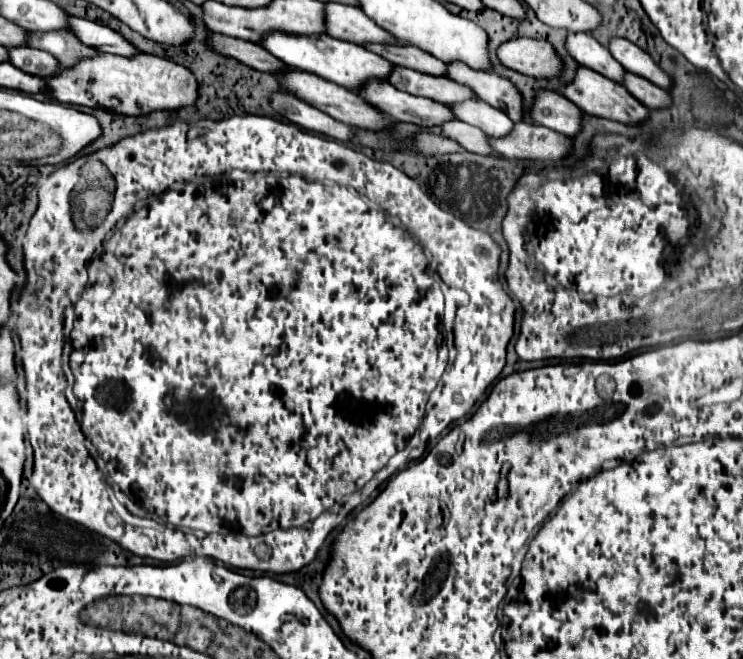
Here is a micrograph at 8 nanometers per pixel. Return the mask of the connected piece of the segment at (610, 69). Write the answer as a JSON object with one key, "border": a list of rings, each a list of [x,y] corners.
{"border":[[[568,33],[566,49],[576,59],[576,63],[598,71],[604,77],[612,77],[612,81],[622,81],[624,67],[588,33]]]}

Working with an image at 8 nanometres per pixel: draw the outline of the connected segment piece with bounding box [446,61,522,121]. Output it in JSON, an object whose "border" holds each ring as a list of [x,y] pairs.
{"border":[[[450,61],[446,63],[446,77],[470,87],[482,101],[494,105],[496,109],[502,109],[508,113],[512,121],[522,121],[522,105],[520,105],[520,93],[516,87],[494,73],[484,71],[472,71],[462,61]]]}

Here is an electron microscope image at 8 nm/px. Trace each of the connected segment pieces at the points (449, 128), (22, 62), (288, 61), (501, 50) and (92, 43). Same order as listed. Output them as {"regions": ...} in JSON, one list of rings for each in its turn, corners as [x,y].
{"regions":[[[[458,119],[444,121],[444,125],[440,125],[440,129],[442,129],[444,135],[448,135],[448,137],[460,141],[460,145],[466,147],[466,151],[480,153],[480,155],[500,157],[498,153],[494,153],[494,151],[488,147],[486,135],[484,135],[480,129],[476,129],[476,127],[468,125],[468,123],[464,123],[464,121],[458,121]]],[[[8,47],[8,61],[30,73],[30,75],[38,75],[38,77],[50,77],[50,73],[54,75],[58,71],[58,61],[46,53],[46,51],[40,51],[40,49],[32,49],[32,47]]],[[[266,31],[262,35],[262,39],[258,41],[260,47],[268,49],[268,53],[272,53],[276,59],[284,61],[284,65],[292,65],[294,69],[304,69],[310,73],[316,73],[320,77],[324,77],[326,81],[332,81],[336,85],[342,85],[346,89],[360,89],[368,79],[372,77],[380,77],[380,79],[388,79],[392,65],[382,59],[380,55],[350,43],[350,41],[340,41],[334,39],[330,35],[292,35],[292,33],[284,33],[284,31]]],[[[510,39],[496,49],[496,55],[504,67],[524,75],[552,77],[560,71],[560,59],[552,45],[540,39]]],[[[68,17],[68,27],[74,33],[74,37],[78,41],[82,41],[88,47],[94,47],[98,51],[106,51],[106,53],[114,53],[114,55],[124,55],[130,57],[134,53],[138,53],[136,47],[132,47],[120,33],[92,23],[88,19],[82,17]]]]}

